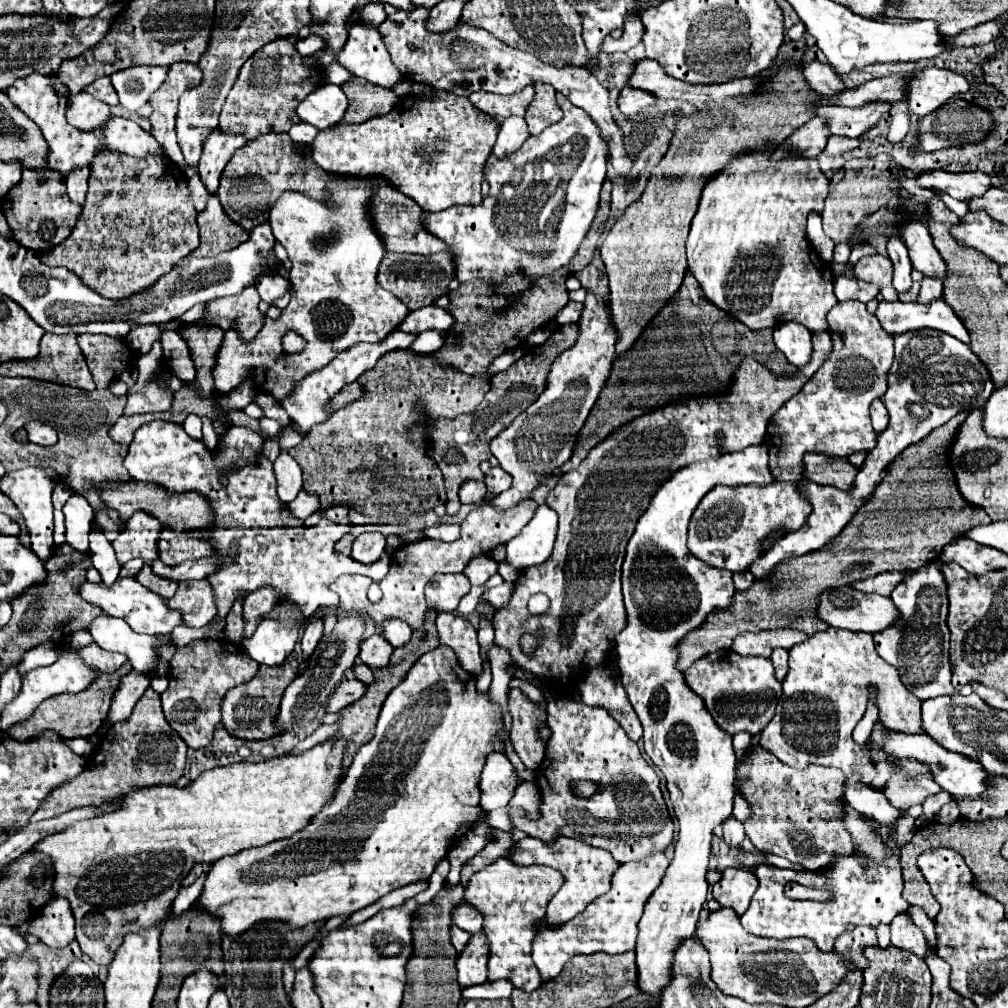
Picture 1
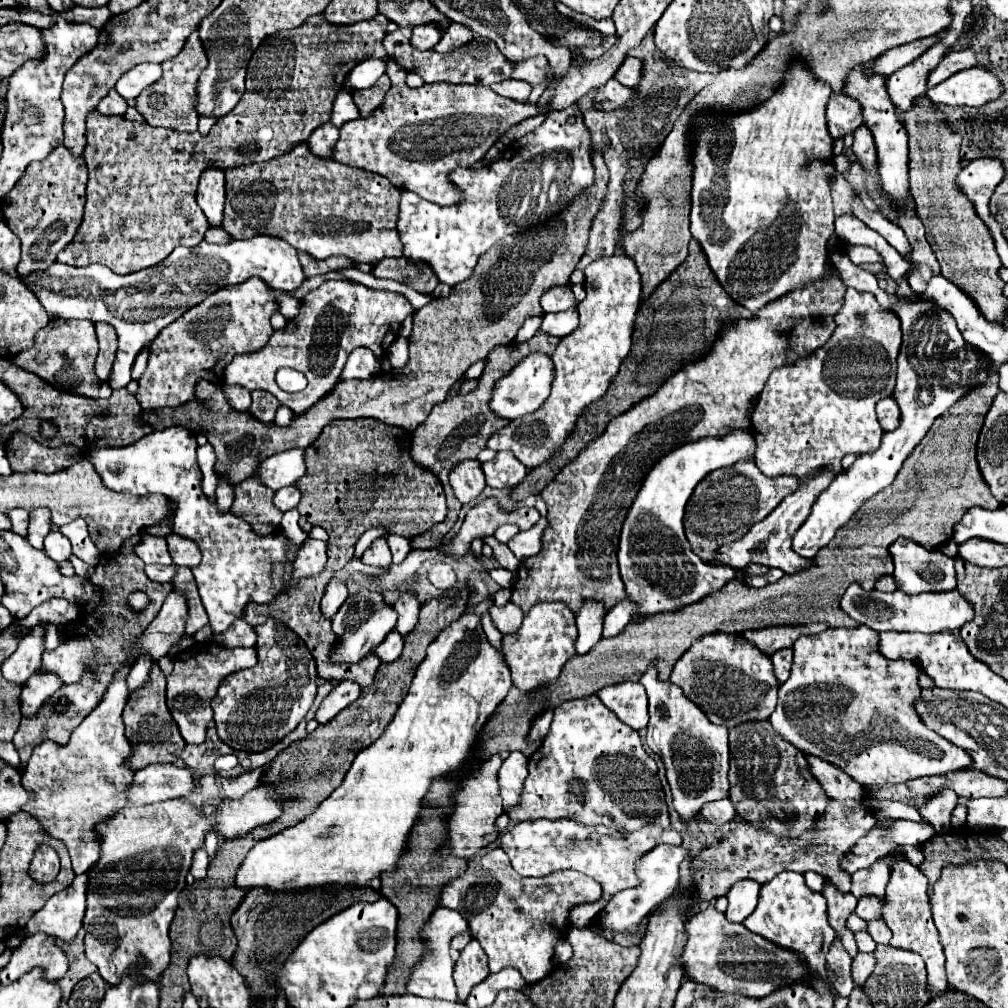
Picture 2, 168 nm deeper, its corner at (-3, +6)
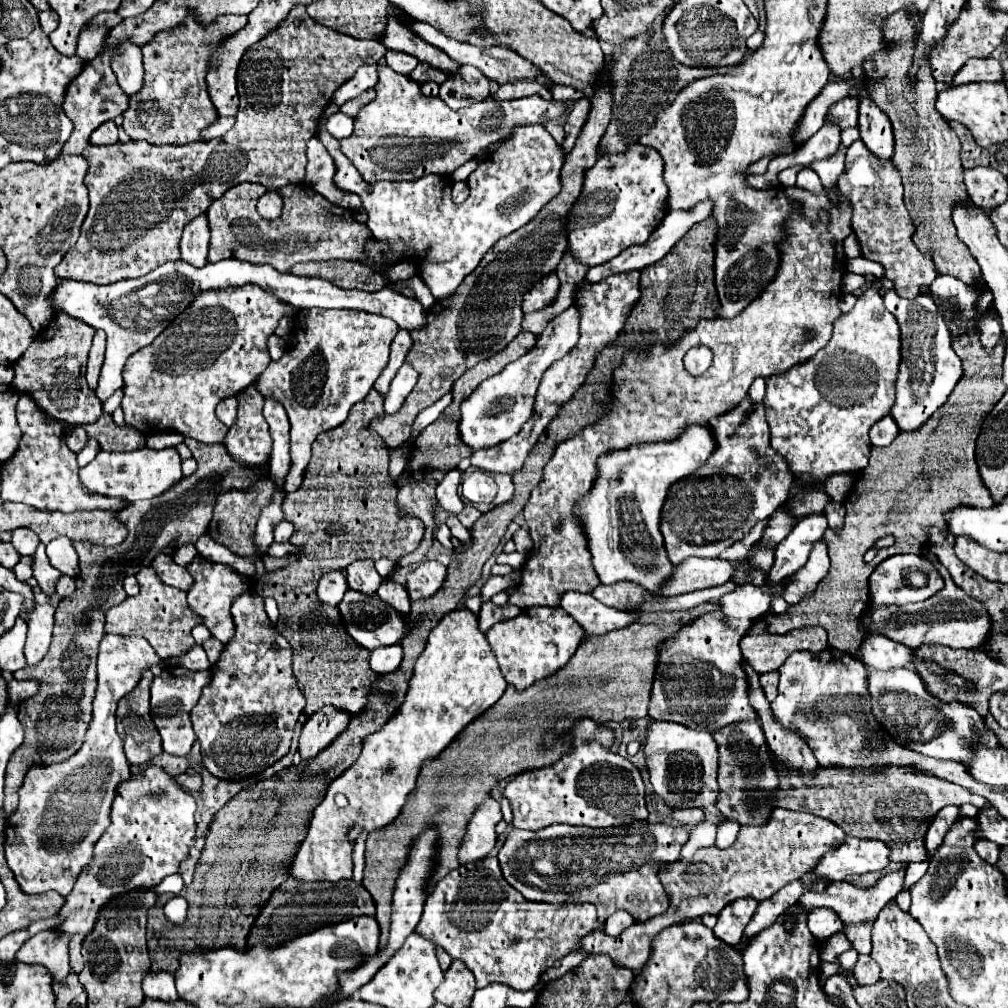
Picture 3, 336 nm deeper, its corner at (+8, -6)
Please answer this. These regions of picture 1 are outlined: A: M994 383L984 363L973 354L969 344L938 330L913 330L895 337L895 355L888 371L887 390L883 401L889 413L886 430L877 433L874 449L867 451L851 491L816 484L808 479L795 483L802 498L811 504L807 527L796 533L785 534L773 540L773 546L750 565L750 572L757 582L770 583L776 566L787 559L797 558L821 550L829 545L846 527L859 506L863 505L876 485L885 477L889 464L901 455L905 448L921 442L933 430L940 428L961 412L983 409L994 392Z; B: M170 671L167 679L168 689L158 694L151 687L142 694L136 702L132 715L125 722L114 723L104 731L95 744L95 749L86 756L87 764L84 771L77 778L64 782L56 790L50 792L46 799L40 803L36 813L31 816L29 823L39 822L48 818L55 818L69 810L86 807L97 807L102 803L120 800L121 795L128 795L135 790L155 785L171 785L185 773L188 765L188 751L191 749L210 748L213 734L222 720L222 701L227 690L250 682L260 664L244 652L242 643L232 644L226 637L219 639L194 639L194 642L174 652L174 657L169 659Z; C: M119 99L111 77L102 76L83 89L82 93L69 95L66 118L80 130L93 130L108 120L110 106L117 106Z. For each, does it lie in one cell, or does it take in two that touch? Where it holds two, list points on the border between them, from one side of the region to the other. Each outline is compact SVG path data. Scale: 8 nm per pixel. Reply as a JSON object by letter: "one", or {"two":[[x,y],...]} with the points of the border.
{"A":"one","B":{"two":[[161,695],[160,707],[167,723],[190,749]]},"C":{"two":[[83,92],[89,93],[109,106]]}}

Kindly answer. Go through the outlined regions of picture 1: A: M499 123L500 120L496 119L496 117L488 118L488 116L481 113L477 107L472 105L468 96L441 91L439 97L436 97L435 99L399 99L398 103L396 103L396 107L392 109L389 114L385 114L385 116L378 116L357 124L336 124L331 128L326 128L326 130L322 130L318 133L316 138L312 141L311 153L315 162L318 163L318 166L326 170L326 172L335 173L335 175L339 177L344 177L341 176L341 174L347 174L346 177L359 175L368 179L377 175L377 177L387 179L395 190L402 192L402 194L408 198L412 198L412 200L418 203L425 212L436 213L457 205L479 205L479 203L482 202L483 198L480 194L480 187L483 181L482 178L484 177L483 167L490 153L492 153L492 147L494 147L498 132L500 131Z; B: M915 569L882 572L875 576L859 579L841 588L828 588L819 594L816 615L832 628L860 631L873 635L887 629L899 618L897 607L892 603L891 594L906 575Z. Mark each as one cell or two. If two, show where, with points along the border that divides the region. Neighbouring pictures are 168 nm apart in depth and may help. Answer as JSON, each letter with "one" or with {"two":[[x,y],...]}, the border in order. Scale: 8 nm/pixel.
{"A":"one","B":{"two":[[848,585],[860,591],[873,592],[890,597]]}}

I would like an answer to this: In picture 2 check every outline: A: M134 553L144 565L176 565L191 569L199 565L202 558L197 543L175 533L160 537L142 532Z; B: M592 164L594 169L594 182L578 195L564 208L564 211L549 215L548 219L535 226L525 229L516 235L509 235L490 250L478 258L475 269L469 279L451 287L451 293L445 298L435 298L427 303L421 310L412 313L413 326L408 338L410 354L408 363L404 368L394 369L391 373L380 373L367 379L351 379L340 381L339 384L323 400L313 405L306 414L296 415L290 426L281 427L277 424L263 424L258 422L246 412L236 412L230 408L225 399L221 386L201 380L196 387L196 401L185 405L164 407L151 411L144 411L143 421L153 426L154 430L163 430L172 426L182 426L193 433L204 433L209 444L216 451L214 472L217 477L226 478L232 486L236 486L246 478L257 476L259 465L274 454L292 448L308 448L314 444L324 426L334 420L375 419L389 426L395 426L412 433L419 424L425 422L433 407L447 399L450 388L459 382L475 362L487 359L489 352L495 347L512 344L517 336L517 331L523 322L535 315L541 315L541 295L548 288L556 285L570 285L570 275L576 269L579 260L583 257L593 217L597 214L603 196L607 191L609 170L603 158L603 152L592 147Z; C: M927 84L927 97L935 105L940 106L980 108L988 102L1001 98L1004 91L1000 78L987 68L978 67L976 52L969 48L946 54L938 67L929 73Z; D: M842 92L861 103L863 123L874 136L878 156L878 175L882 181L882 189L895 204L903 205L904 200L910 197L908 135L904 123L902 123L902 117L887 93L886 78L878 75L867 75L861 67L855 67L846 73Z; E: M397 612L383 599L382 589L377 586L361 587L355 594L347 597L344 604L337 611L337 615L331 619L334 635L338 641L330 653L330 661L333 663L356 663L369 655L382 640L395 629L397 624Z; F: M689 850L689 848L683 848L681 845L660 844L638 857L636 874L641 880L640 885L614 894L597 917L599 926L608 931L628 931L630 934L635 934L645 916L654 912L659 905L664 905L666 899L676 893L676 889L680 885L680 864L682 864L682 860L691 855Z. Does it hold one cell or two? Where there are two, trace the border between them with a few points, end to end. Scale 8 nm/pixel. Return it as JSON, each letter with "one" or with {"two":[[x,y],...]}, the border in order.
{"A":{"two":[[166,537],[167,551],[174,564]]},"B":"one","C":{"two":[[977,67],[973,66],[957,71],[943,81],[928,87]]},"D":"one","E":"one","F":"one"}

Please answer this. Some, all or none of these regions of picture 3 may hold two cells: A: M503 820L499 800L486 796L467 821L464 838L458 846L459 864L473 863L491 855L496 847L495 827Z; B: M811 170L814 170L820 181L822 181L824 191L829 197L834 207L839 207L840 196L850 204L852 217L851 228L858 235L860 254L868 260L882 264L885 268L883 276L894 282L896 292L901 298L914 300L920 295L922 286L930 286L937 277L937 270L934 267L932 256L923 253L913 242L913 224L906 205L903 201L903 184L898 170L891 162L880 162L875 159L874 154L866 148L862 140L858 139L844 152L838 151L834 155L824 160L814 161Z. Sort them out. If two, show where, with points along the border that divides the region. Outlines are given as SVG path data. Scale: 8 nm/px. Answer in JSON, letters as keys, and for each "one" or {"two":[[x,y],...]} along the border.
{"A":"one","B":{"two":[[845,152],[844,169],[837,182],[840,195]]}}

